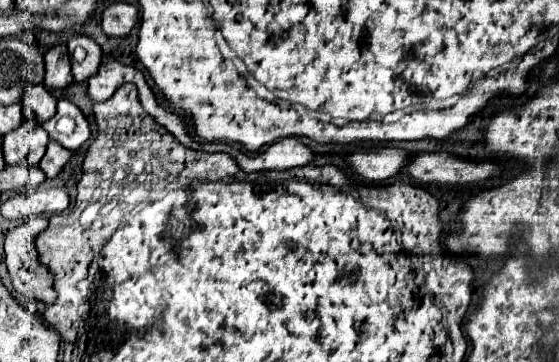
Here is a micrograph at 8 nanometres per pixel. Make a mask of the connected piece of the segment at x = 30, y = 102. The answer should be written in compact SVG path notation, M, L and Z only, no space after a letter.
M30 84L22 96L22 104L28 114L32 114L38 122L46 122L56 114L58 98L50 94L44 84Z

